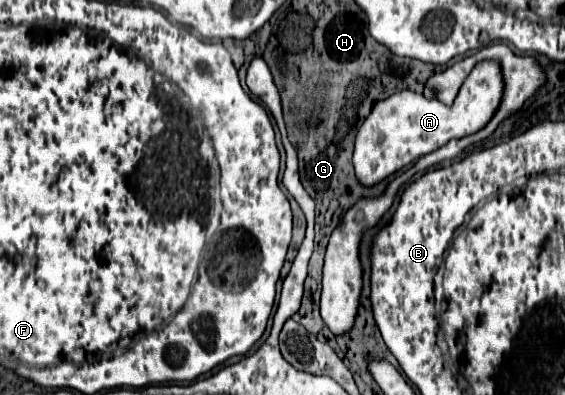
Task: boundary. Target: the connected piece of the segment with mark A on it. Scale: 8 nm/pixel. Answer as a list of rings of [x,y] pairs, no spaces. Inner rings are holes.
[[[488,59],[480,61],[480,65],[472,69],[454,105],[450,107],[440,103],[438,99],[426,99],[424,95],[414,91],[400,91],[384,101],[378,101],[356,135],[356,149],[354,149],[356,179],[364,187],[372,187],[382,179],[386,179],[388,175],[404,169],[406,165],[416,163],[422,155],[428,155],[438,147],[446,145],[450,139],[468,137],[480,131],[498,111],[502,97],[504,97],[502,67],[496,59]]]

